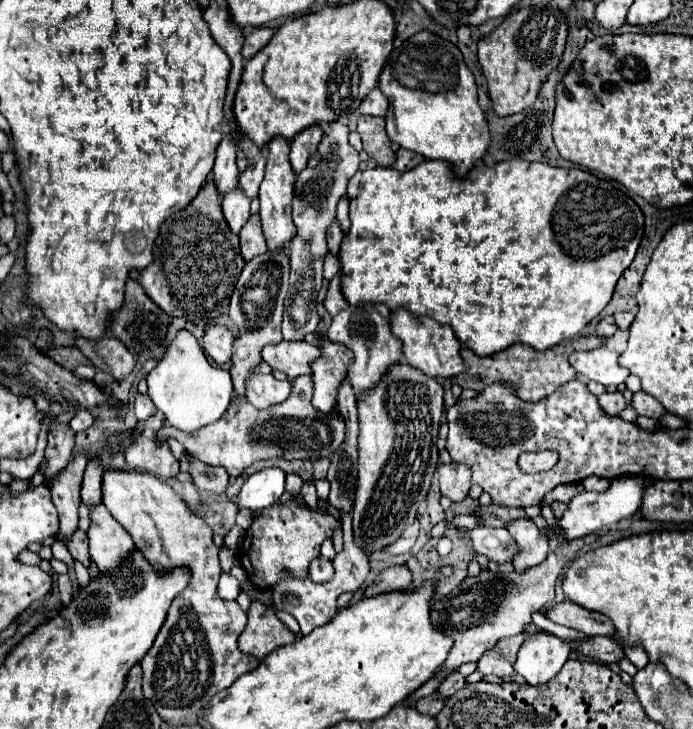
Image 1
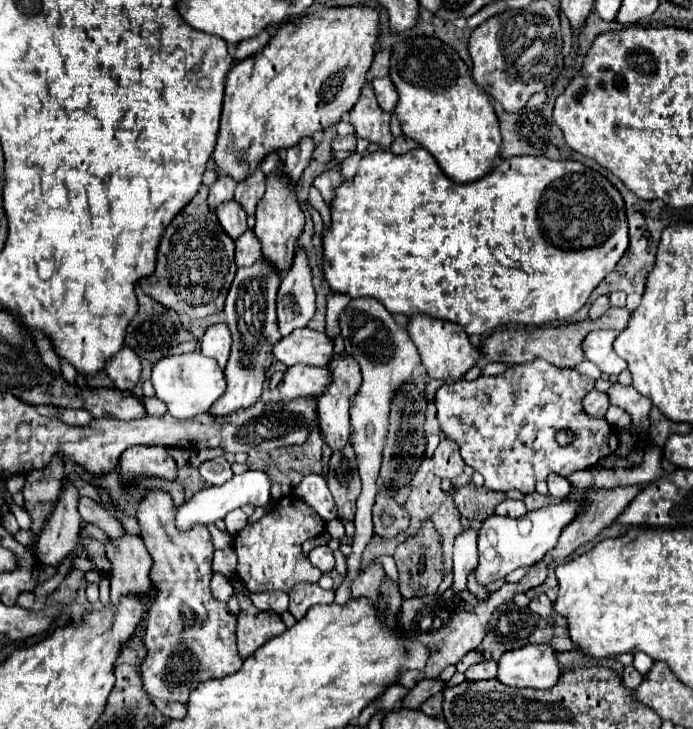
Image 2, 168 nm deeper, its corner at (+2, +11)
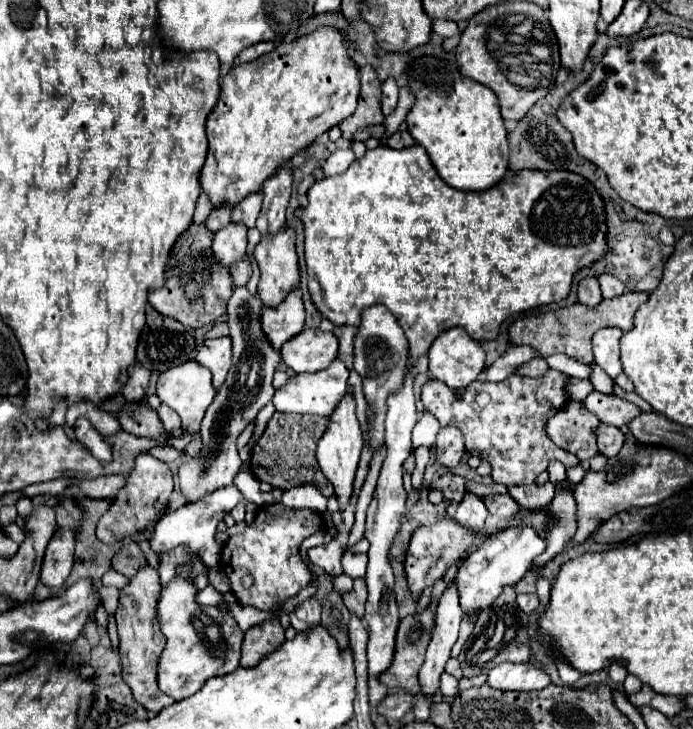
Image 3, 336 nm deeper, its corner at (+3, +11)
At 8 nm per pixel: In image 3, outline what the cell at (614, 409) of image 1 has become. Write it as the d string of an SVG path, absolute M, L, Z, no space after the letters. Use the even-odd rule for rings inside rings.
M568 401L546 423L546 435L554 445L574 453L580 461L586 461L598 453L596 429L600 421L588 413L580 401Z

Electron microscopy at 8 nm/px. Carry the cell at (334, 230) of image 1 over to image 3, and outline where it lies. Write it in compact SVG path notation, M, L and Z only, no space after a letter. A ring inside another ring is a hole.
M348 147L348 149L336 149L336 151L322 163L324 175L326 175L326 177L332 177L332 175L338 175L338 173L346 171L354 159L356 159L356 157L354 157L354 151L352 151L350 147Z

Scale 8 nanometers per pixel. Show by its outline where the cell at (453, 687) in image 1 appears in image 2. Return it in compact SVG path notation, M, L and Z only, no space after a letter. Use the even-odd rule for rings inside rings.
M421 679L411 691L409 695L403 699L403 707L409 707L409 709L419 709L419 705L429 699L431 695L435 693L441 693L445 689L445 681L441 679Z

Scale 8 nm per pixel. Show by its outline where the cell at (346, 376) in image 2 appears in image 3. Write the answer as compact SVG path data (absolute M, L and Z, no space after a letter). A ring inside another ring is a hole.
M348 389L344 401L330 415L328 429L322 435L322 439L318 443L318 453L316 453L322 473L328 477L328 481L334 487L334 495L338 499L340 511L344 511L346 505L350 503L350 497L354 491L354 477L356 477L356 469L358 469L358 461L360 461L360 451L362 451L362 431L360 431L360 425L356 419L356 401L352 397L352 389Z

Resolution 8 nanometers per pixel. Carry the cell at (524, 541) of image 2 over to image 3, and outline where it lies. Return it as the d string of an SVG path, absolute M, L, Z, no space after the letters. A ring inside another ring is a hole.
M524 525L510 527L502 533L484 539L484 543L460 563L454 577L462 611L466 615L478 617L482 609L488 609L496 601L496 597L502 593L502 587L516 585L526 575L534 557L538 557L544 549L546 549L546 541L532 527L524 527Z

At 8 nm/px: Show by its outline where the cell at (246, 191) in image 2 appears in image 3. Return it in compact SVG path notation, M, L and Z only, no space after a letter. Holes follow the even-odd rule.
M252 193L246 199L242 199L234 209L232 209L232 221L234 223L242 223L248 229L254 227L258 213L260 213L260 205L262 205L262 195L260 193Z

